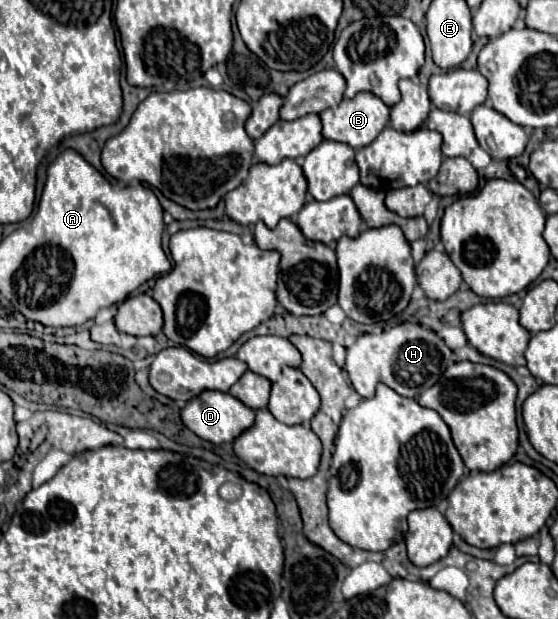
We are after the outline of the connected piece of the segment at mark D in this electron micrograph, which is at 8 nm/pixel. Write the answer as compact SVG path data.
M204 391L196 399L188 401L186 407L182 409L182 421L184 425L194 431L198 437L222 445L222 443L232 443L236 437L240 437L244 431L248 431L254 425L256 413L248 409L242 401L236 401L230 393L220 393L220 391Z

